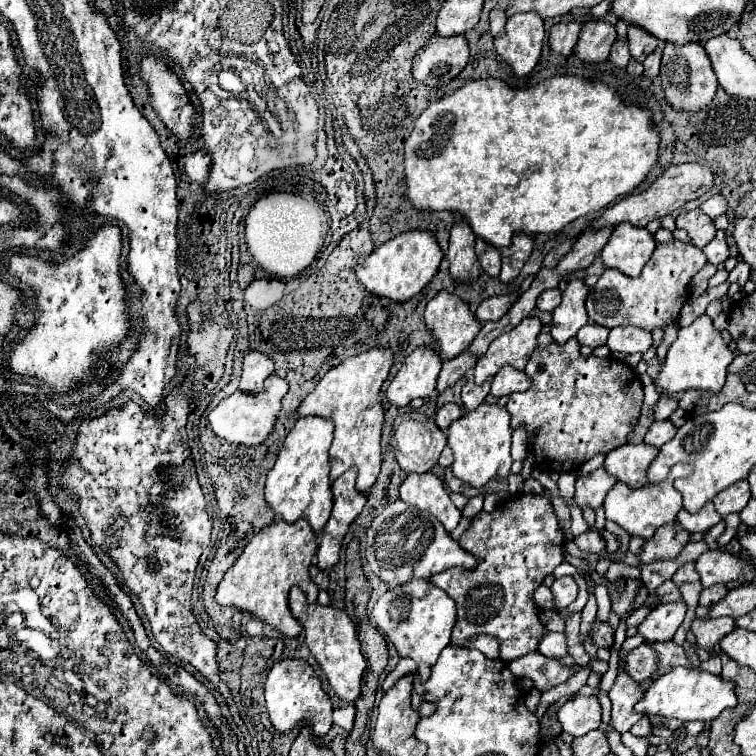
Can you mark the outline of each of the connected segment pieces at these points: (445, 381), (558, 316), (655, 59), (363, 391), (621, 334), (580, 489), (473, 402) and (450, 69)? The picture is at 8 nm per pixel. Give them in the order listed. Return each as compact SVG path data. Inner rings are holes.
M463 352L459 356L455 356L453 360L447 360L443 362L443 368L441 368L441 374L437 378L437 392L445 392L447 388L451 388L457 380L463 378L463 374L473 368L477 362L475 356L471 356L469 352Z
M569 280L567 290L563 292L563 302L553 310L551 336L557 344L565 344L569 338L575 338L579 328L587 324L585 298L589 288L583 280Z
M659 44L659 46L657 46L657 50L645 58L645 62L643 62L643 66L645 66L645 70L643 70L643 76L647 76L647 78L655 78L655 76L659 74L661 52L663 52L663 44Z
M371 348L359 356L351 356L339 366L331 368L317 388L301 402L299 416L321 416L335 424L335 438L331 446L331 474L329 480L349 470L357 468L357 490L367 494L369 488L375 484L381 468L381 426L383 426L383 408L379 402L379 390L389 376L389 368L393 364L391 350Z
M617 326L609 332L609 340L607 340L611 352L623 352L623 354L647 352L651 344L653 344L651 334L635 326Z
M603 468L591 472L591 476L581 476L575 482L575 496L573 504L581 510L585 508L599 508L607 496L607 492L613 488L615 478L605 474Z
M491 380L483 382L481 386L477 386L475 382L467 382L467 384L463 386L463 392L461 392L463 408L465 408L467 412L475 410L475 408L485 400L485 396L489 394L489 388L491 388Z
M431 36L413 58L413 78L429 88L447 86L469 62L465 36Z

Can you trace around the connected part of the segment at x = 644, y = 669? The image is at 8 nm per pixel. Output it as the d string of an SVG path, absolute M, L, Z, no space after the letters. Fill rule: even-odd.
M639 646L629 652L625 668L633 680L647 680L657 672L657 652L651 646Z

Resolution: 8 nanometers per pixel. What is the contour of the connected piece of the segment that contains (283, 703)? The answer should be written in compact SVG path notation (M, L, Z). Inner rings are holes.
M283 660L277 662L265 682L265 700L267 700L267 714L277 732L289 734L299 722L307 720L313 724L315 736L325 736L331 728L331 700L321 688L321 680L315 676L313 668L305 660Z

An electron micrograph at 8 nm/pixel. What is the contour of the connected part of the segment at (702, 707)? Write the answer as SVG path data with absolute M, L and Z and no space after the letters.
M675 668L667 674L663 674L661 678L653 680L651 688L643 694L643 698L637 702L635 710L641 716L653 718L677 718L681 722L695 722L701 720L705 724L709 724L713 718L717 718L725 708L733 708L737 706L737 696L733 690L733 684L723 680L721 676L713 676L705 670L697 670L697 668Z

